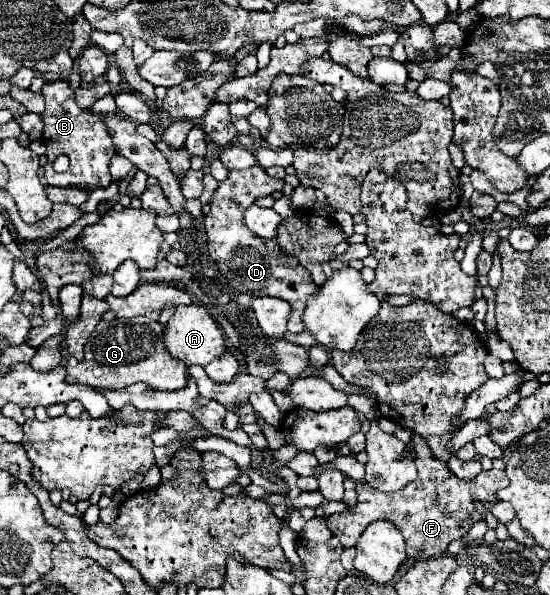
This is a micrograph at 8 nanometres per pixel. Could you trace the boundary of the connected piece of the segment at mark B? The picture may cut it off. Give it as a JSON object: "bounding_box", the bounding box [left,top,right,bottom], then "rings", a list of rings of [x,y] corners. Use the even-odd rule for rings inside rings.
{"bounding_box":[42,80,115,188],"rings":[[[66,80],[48,82],[42,88],[42,96],[46,100],[46,110],[42,114],[44,120],[44,136],[42,142],[46,146],[46,182],[50,186],[88,186],[88,188],[106,188],[112,182],[109,163],[115,154],[115,146],[108,136],[106,126],[102,124],[100,114],[90,114],[82,110],[74,102],[74,92],[70,90]],[[66,154],[70,158],[70,168],[62,174],[54,172],[52,162],[56,156]]]}

